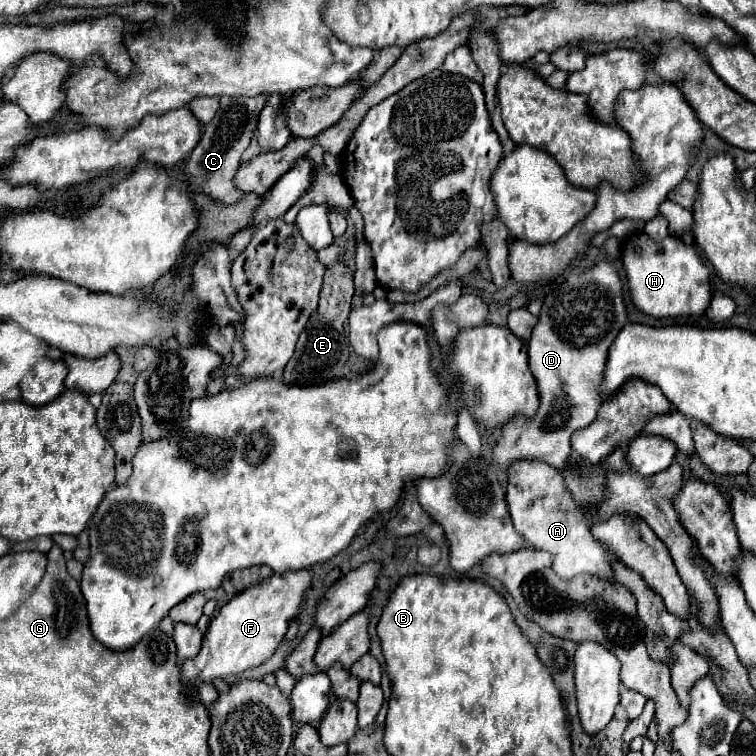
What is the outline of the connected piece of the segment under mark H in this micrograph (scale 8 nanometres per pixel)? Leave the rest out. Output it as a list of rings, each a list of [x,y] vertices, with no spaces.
[[[635,233],[623,243],[623,267],[635,307],[655,319],[661,317],[701,317],[711,303],[709,269],[697,251],[677,237],[651,243],[645,233]]]

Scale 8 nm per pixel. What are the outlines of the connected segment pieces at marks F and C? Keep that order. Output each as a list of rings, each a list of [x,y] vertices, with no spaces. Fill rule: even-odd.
[[[291,571],[285,575],[271,575],[267,581],[245,589],[225,603],[219,613],[211,619],[201,651],[195,659],[187,661],[181,667],[181,681],[187,685],[187,691],[199,687],[201,683],[213,683],[215,679],[227,679],[231,675],[243,673],[245,669],[261,665],[273,655],[281,643],[289,621],[299,613],[303,603],[303,591],[311,587],[311,571]]]
[[[265,95],[257,97],[221,97],[219,99],[219,111],[215,119],[205,125],[205,131],[201,135],[201,141],[193,149],[191,157],[185,161],[185,171],[195,187],[201,187],[207,195],[221,203],[235,203],[245,193],[235,185],[235,173],[239,169],[239,161],[243,151],[247,149],[255,129],[261,109],[265,107]]]

